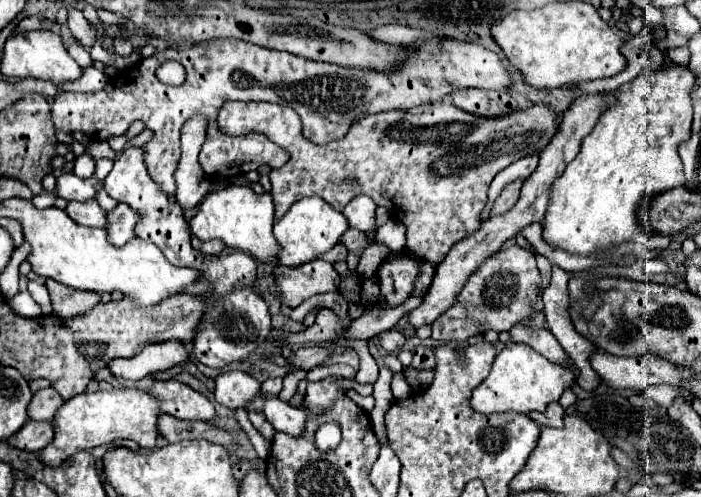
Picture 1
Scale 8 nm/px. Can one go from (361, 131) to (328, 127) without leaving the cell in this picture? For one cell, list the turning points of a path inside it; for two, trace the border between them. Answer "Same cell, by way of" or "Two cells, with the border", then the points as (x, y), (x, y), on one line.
Two cells, with the border (294, 109), (301, 118), (303, 135), (317, 145), (326, 145), (328, 142), (345, 137), (350, 126), (367, 115), (395, 110)

